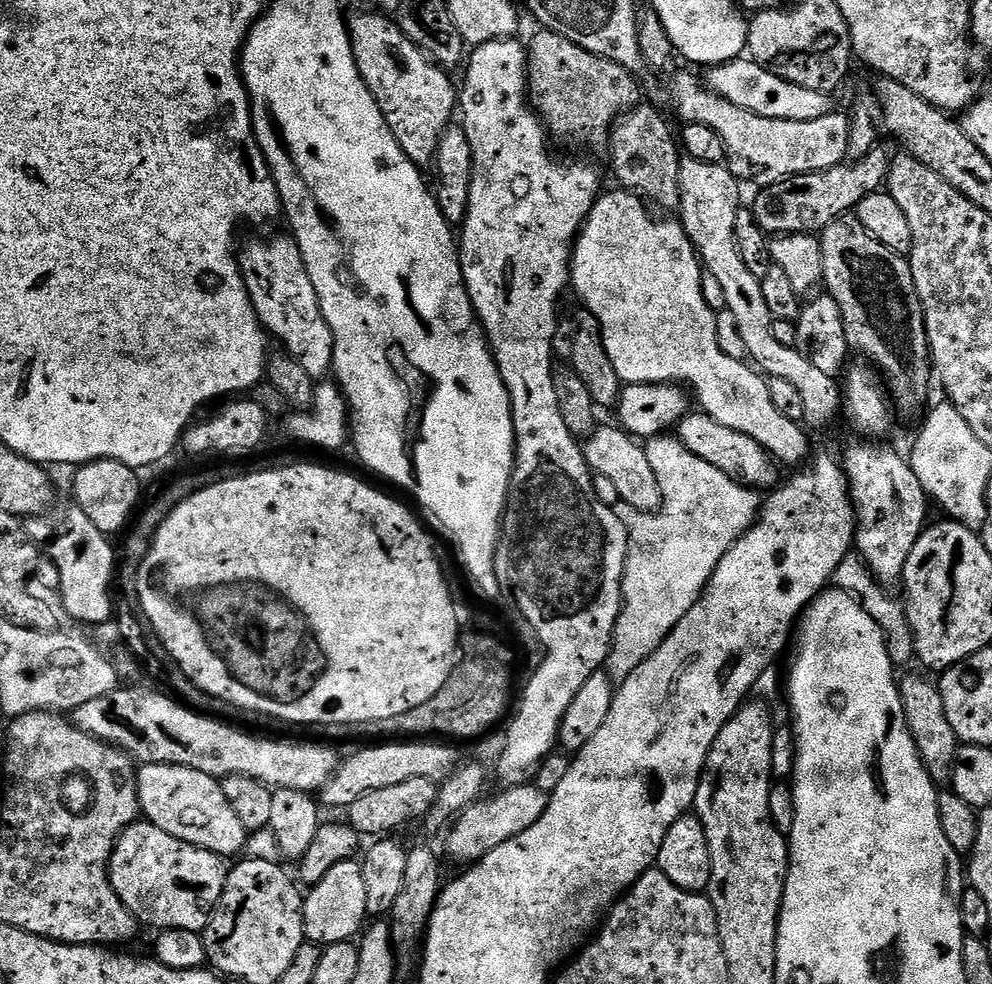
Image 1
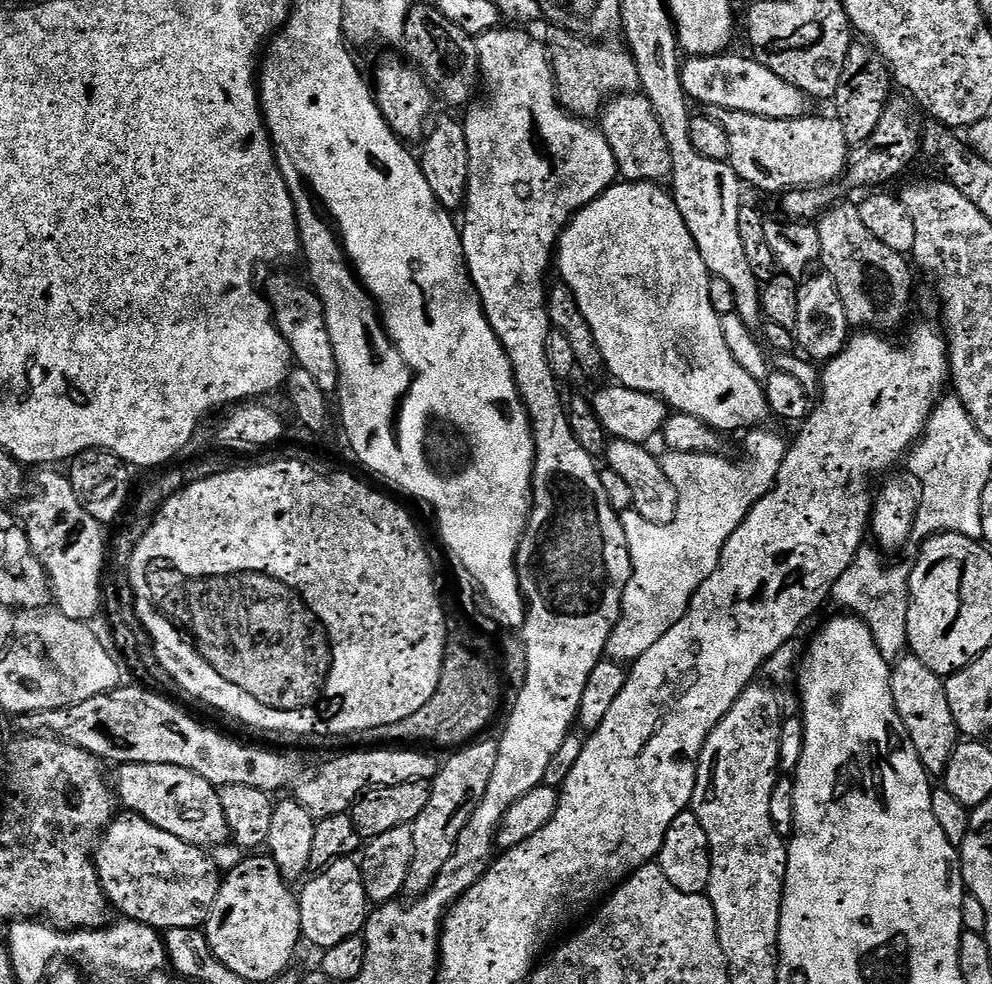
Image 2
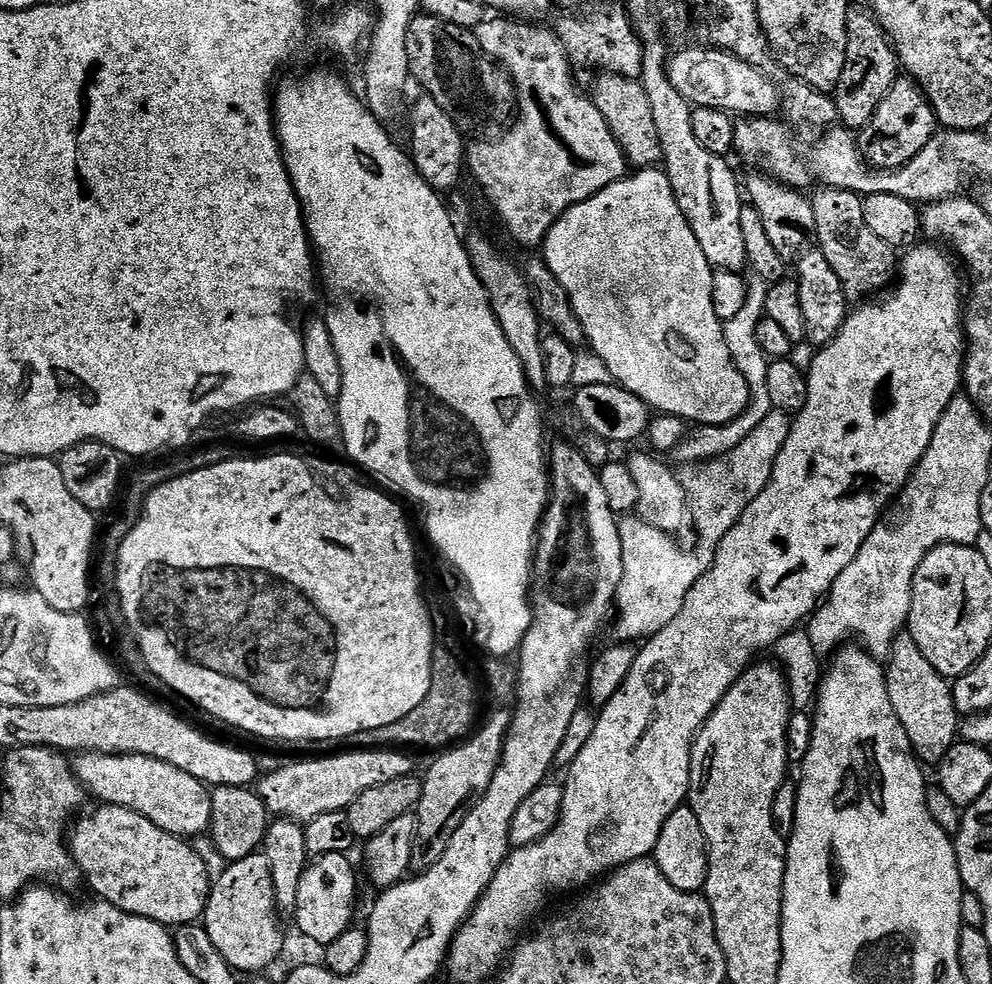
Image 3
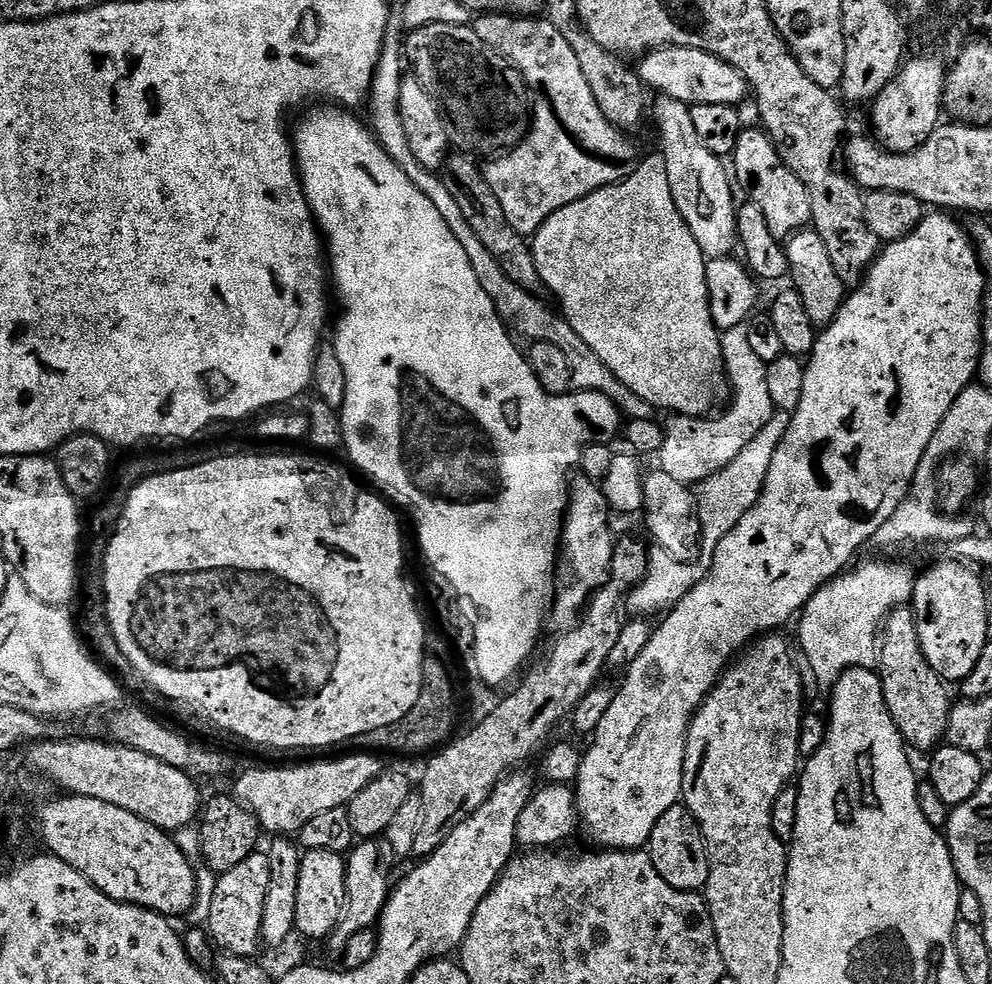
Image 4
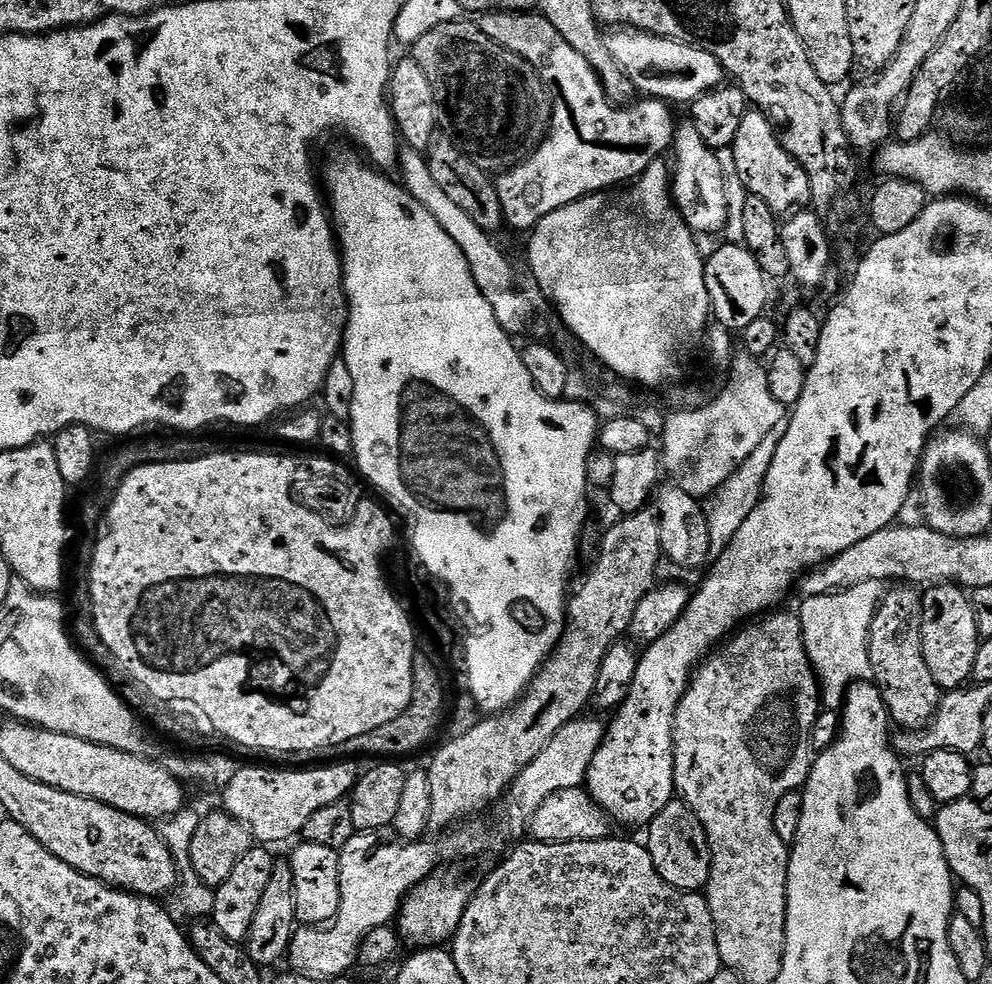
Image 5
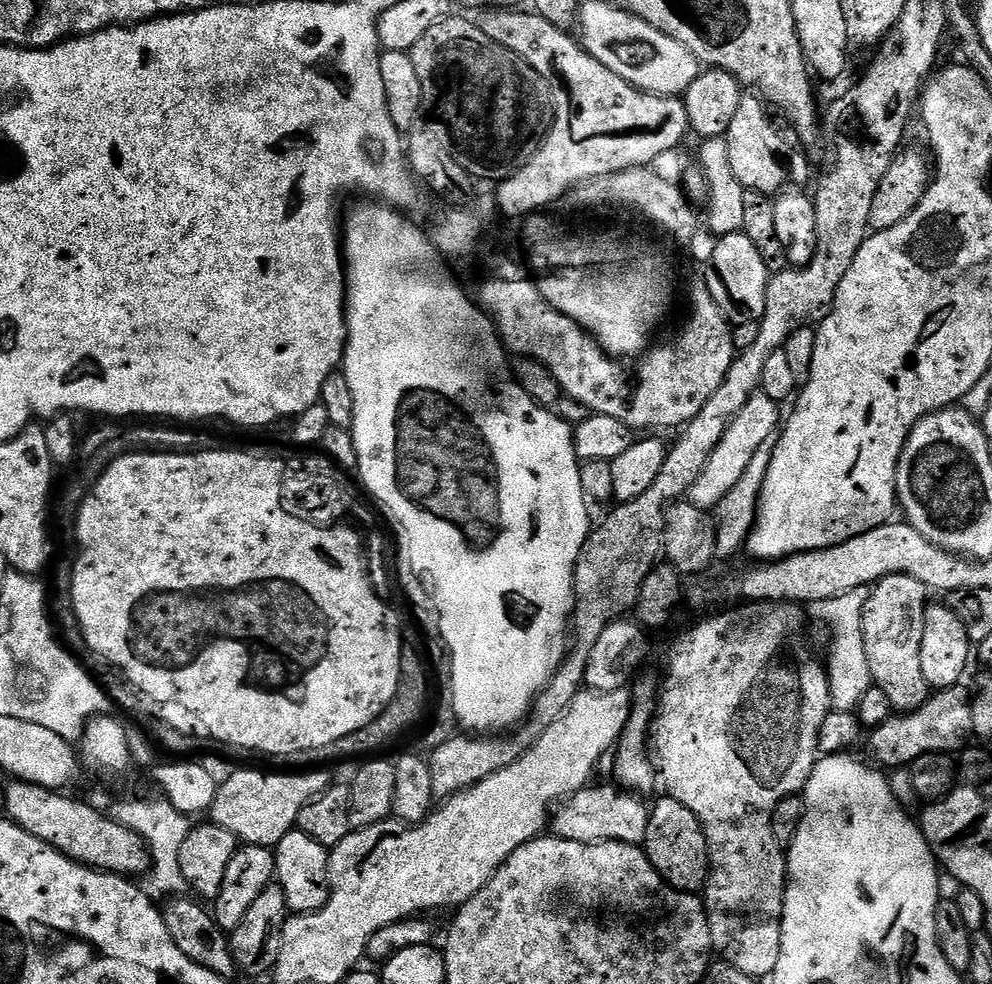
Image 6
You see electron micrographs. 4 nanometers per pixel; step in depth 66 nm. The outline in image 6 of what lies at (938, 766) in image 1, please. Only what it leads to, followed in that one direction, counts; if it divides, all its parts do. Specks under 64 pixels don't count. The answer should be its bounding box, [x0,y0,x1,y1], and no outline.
[864,576,930,713]

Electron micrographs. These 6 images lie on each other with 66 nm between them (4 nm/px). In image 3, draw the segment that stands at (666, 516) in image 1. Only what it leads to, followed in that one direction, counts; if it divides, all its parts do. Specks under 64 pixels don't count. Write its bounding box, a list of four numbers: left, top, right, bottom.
[614,410,793,642]

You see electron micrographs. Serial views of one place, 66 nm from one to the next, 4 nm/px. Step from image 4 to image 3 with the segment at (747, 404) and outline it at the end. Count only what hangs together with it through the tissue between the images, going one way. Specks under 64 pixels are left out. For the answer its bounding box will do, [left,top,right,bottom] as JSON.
[674,269,773,466]

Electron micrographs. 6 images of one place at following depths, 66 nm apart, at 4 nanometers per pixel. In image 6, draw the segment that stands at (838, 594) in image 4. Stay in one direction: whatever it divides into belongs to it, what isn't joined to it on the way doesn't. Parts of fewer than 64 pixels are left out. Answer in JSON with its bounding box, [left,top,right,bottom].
[814,590,875,712]

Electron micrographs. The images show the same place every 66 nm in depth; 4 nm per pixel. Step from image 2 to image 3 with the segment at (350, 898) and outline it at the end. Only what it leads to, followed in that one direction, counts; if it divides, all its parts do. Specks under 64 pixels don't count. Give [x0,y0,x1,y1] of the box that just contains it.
[294,854,356,946]

